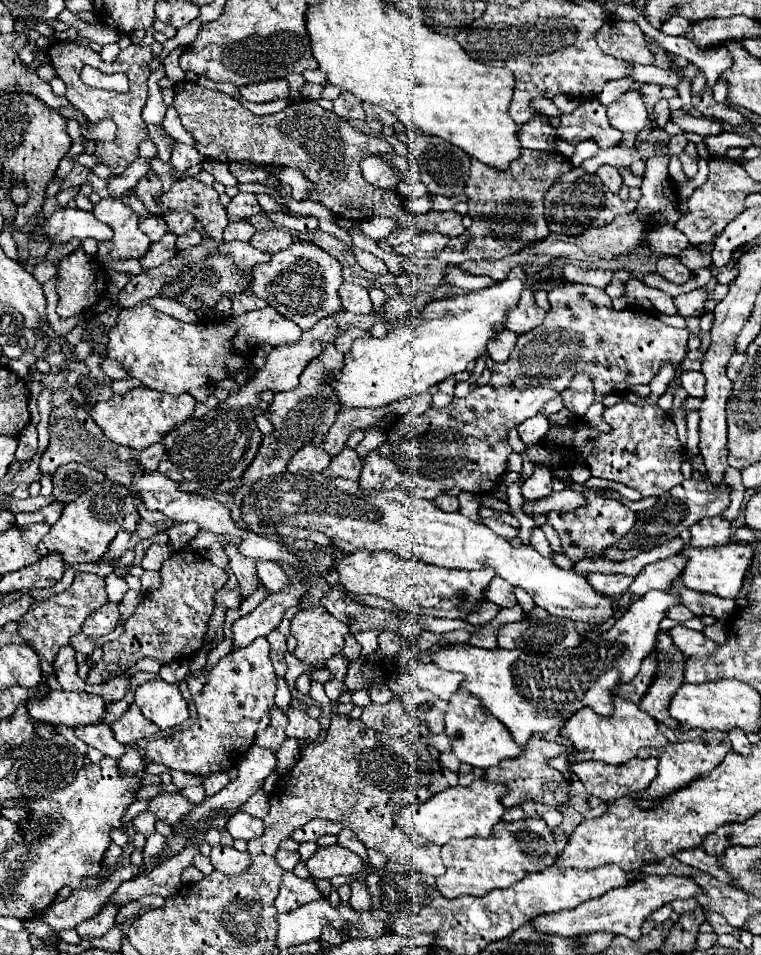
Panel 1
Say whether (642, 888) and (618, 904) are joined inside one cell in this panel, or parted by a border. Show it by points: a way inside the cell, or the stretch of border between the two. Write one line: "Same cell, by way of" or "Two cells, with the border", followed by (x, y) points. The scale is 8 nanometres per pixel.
Same cell, by way of (630, 895)

